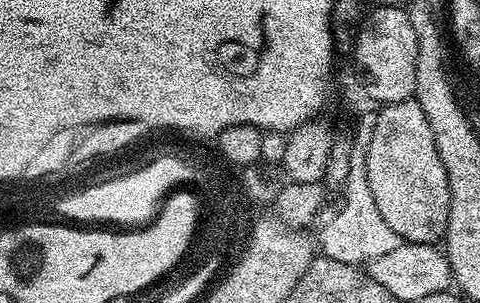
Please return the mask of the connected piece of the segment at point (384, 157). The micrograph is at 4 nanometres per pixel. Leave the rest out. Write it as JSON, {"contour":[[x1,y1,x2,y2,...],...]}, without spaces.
{"contour":[[415,99,385,104,378,115,367,157,368,183,378,211,390,229,409,243,437,242,446,232,449,219,449,183,438,155,436,141,422,108]]}

